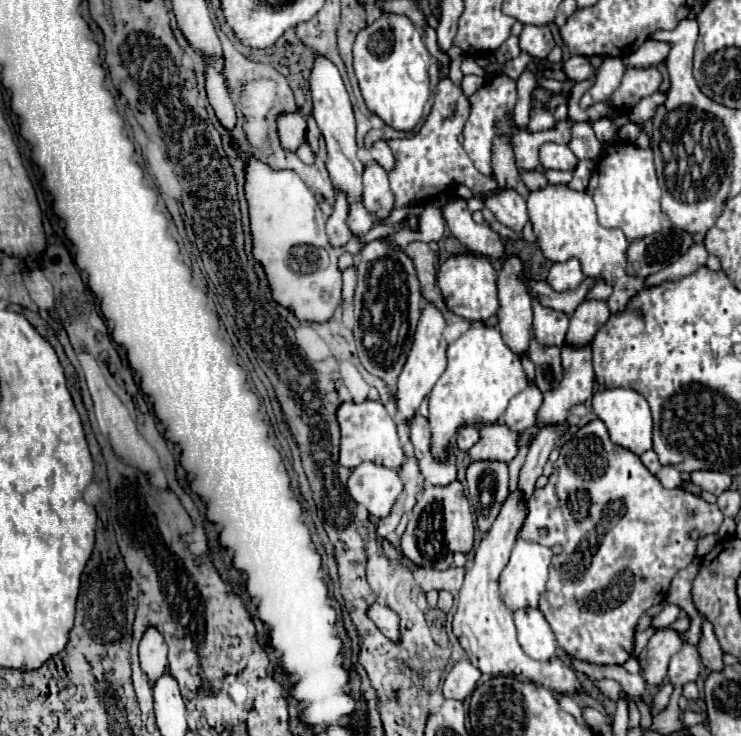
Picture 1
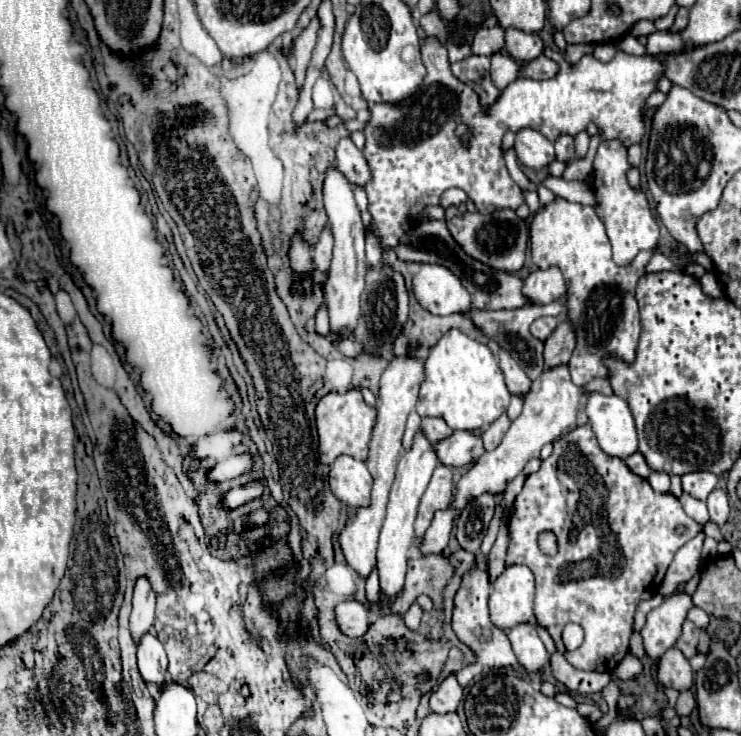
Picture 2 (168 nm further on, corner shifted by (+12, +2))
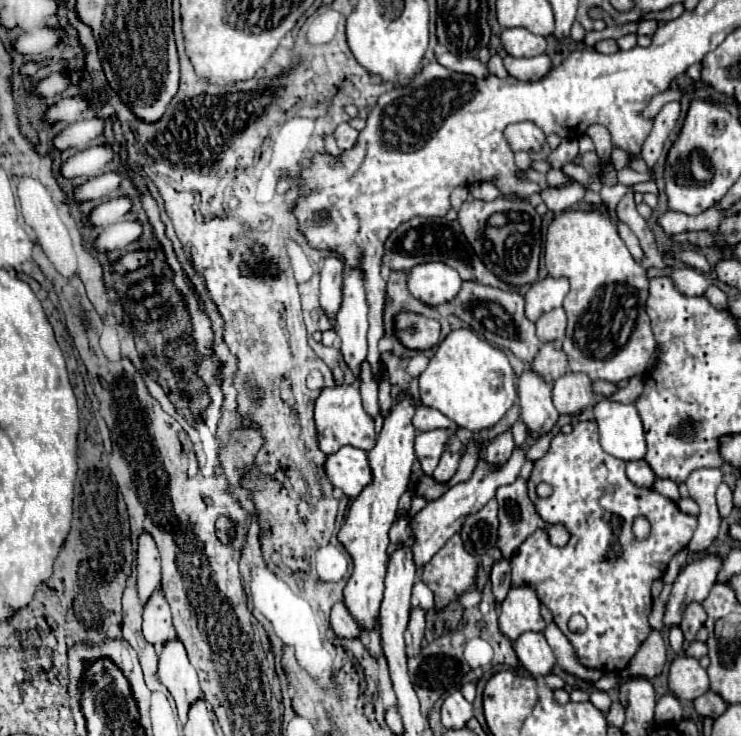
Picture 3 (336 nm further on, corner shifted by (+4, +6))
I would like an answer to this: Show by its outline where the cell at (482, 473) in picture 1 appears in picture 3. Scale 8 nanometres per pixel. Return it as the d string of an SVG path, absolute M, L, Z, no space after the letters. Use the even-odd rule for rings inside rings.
M490 500L488 506L484 506L480 512L468 516L464 522L460 536L464 540L464 548L472 556L482 556L490 548L496 546L498 536L498 504L496 500Z

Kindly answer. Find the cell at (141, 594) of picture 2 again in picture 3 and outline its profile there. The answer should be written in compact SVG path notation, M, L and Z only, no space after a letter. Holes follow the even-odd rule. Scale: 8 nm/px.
M142 534L138 540L138 558L136 558L136 570L138 570L138 596L142 604L148 604L152 594L160 588L160 556L158 548L150 534Z

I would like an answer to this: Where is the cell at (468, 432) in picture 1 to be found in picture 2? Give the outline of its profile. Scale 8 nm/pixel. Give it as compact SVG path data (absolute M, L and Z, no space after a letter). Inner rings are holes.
M422 418L420 430L424 432L424 436L426 436L430 442L444 440L444 436L450 436L450 434L452 434L452 428L450 428L444 420L440 420L440 418Z

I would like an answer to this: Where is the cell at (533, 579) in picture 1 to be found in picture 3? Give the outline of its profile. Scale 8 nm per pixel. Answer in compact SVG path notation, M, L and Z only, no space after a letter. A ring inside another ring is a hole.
M512 586L500 606L502 612L498 616L498 624L502 634L506 634L510 640L516 640L526 630L542 632L546 624L540 616L540 606L542 604L532 586Z

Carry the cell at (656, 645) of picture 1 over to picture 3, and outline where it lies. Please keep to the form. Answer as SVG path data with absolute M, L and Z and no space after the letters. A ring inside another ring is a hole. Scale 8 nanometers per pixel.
M704 556L694 562L690 562L674 580L672 594L664 608L664 626L680 626L684 608L692 602L704 602L710 588L716 584L716 574L720 570L720 558L718 556Z

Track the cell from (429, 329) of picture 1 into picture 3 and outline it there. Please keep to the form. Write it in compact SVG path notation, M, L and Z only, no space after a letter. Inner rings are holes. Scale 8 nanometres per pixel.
M410 392L398 394L398 402L392 406L390 414L384 418L384 426L376 446L368 452L368 460L372 468L372 484L364 488L360 496L352 502L346 522L338 532L338 540L344 544L344 548L354 560L354 572L344 588L344 604L350 610L350 614L360 622L364 632L370 632L374 628L374 620L378 616L378 608L384 592L386 562L388 562L388 554L386 554L390 544L388 530L396 518L398 500L408 488L410 468L416 458L414 456L416 428L412 424L416 406L418 406L416 398Z

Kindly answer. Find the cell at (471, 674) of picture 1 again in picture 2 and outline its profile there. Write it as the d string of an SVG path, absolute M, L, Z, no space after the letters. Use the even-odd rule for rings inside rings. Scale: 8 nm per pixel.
M450 674L440 688L430 696L430 708L436 714L448 714L448 712L456 712L458 704L464 698L464 690L460 688L456 674Z

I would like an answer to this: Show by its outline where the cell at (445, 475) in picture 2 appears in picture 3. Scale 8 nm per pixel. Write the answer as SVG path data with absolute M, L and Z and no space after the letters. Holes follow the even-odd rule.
M458 436L452 438L452 442L446 446L442 458L440 458L440 464L438 468L434 470L432 478L438 482L438 484L446 484L454 474L456 474L456 468L458 468L458 462L462 458L462 442L458 440Z

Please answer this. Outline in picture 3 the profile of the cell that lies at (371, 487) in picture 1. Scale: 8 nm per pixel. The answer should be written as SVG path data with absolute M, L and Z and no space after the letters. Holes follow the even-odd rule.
M344 446L336 454L330 454L324 466L334 488L342 490L348 498L356 498L372 482L372 470L364 450Z

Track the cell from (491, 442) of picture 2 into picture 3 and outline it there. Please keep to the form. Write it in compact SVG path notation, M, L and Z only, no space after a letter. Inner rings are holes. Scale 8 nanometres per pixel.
M506 430L498 434L494 440L490 440L490 444L486 446L486 460L492 464L502 464L512 454L512 448L514 448L512 430Z

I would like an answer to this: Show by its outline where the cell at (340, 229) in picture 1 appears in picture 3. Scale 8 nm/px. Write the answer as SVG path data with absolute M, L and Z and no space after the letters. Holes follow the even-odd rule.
M330 254L322 260L320 266L320 306L330 318L334 318L340 308L344 262L340 256Z

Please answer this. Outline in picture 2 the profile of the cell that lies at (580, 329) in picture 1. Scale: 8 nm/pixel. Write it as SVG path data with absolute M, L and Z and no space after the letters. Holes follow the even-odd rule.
M562 320L556 328L556 332L552 332L552 336L548 336L548 340L544 342L544 364L546 368L556 368L562 364L568 364L572 350L576 344L576 336L572 332L572 324L568 324L568 320Z

